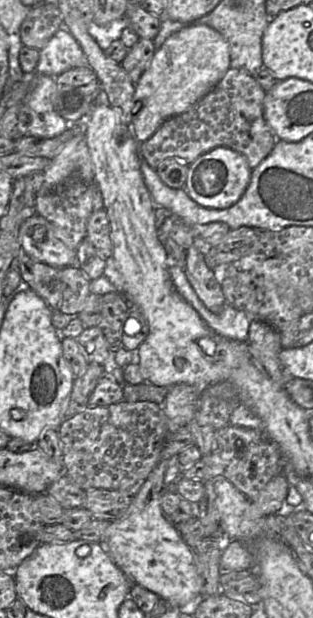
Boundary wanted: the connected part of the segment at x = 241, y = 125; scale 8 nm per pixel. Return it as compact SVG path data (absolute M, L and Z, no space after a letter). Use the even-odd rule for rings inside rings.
M230 67L207 95L187 111L167 119L148 140L140 143L140 157L153 169L169 157L190 165L200 155L224 146L241 153L249 167L255 168L269 155L277 141L264 116L265 94L251 74Z

